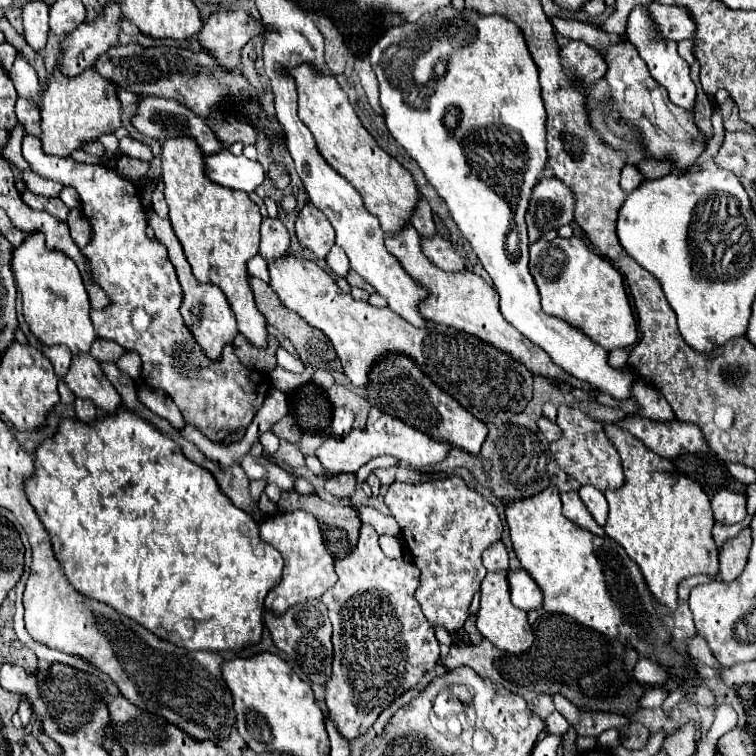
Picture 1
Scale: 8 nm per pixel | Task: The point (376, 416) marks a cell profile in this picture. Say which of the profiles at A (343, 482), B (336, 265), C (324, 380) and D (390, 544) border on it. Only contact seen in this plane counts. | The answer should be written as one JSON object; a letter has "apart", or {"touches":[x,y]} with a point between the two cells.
{"A":{"touches":[343,472]},"B":"apart","C":"apart","D":"apart"}

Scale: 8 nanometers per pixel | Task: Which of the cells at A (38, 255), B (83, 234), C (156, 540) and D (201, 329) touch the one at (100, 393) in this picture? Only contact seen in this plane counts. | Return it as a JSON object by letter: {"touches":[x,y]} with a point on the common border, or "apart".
{"A":{"touches":[80,353]},"B":"apart","C":{"touches":[113,413]},"D":"apart"}

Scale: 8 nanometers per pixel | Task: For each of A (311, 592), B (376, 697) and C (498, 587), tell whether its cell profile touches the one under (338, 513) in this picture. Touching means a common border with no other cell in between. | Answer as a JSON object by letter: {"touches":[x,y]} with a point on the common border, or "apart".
{"A":{"touches":[317,522]},"B":{"touches":[354,546]},"C":"apart"}

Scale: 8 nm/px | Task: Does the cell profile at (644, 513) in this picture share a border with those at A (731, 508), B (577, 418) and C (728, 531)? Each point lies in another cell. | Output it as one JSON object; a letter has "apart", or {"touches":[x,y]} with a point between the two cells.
{"A":{"touches":[711,509]},"B":{"touches":[619,456]},"C":{"touches":[713,537]}}

